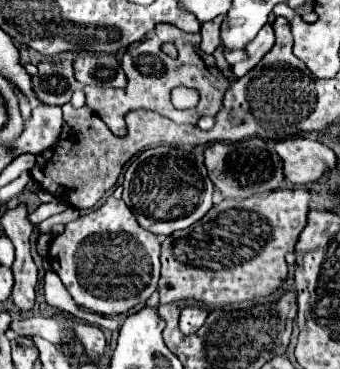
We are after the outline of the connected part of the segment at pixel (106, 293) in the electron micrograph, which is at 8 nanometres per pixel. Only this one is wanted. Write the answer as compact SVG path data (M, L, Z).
M109 196L99 208L93 212L79 216L75 222L65 226L65 232L51 240L49 248L49 264L73 296L79 306L85 306L91 312L103 316L117 316L131 310L137 304L145 304L151 292L157 292L159 282L159 240L149 230L141 228L133 216L133 212L125 206L125 202Z

